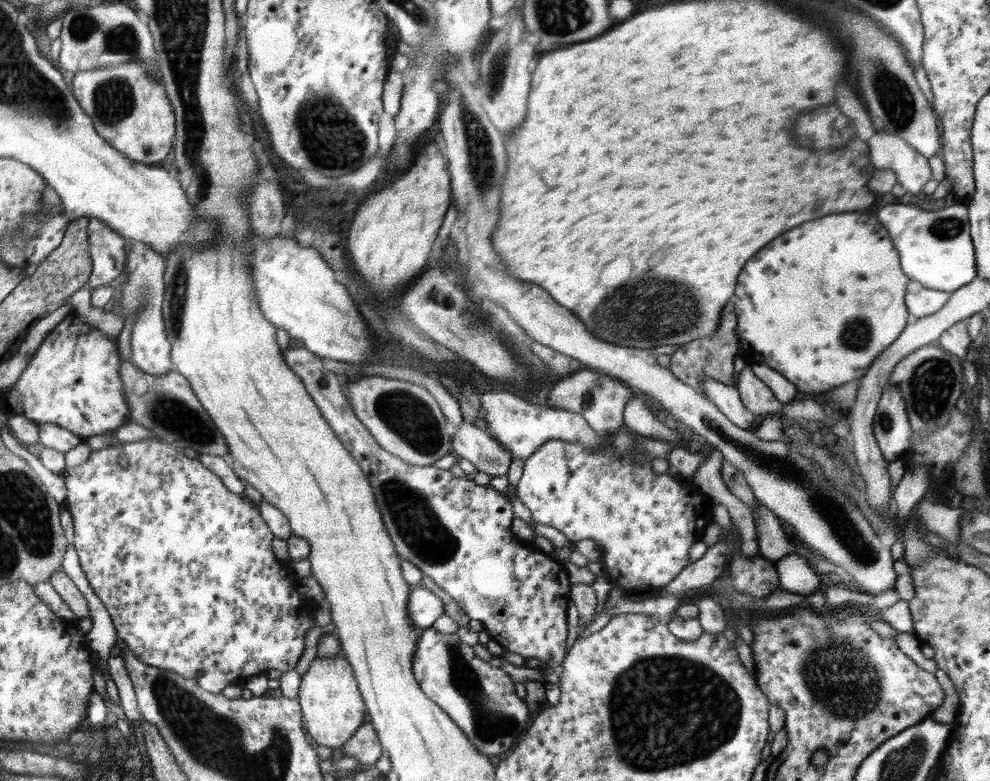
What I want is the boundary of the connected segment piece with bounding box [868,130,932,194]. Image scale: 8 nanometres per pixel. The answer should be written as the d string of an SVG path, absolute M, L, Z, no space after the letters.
M877 131L868 140L870 158L876 168L886 168L896 173L897 185L910 194L922 194L922 187L932 179L928 159L915 152L900 136Z

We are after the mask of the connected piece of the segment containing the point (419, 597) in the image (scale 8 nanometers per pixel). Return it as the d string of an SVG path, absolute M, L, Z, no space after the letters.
M422 584L412 587L408 596L408 615L421 631L430 628L444 613L444 603Z

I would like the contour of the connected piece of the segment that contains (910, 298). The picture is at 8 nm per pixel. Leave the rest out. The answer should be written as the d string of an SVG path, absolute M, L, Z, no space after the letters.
M910 281L907 284L905 303L909 314L920 318L938 312L948 302L949 292L929 289L922 286L919 282Z

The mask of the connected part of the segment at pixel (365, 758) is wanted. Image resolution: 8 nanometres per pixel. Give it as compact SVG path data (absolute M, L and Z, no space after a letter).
M362 723L356 732L342 745L344 757L350 756L358 760L358 765L374 764L382 756L380 738L371 723Z

